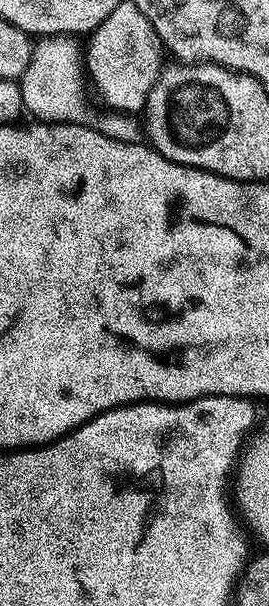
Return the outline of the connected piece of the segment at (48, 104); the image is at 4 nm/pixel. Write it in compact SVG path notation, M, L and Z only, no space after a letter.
M65 35L38 40L33 48L31 63L19 79L26 112L42 124L84 124L88 120L83 95L85 81L81 49L72 41Z

